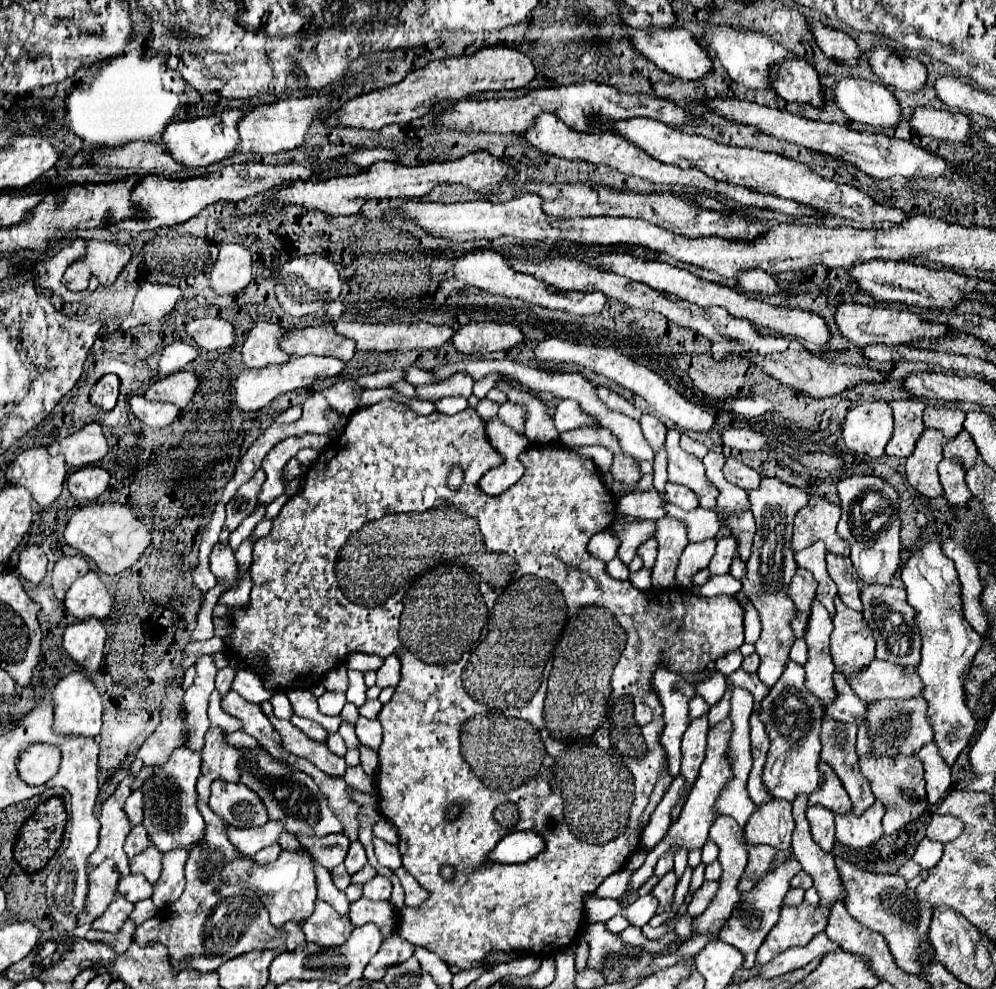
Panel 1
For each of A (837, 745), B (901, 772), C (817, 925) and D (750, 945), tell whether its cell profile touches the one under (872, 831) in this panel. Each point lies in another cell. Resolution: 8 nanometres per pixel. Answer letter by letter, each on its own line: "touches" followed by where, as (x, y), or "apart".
A: touches (864, 811)
B: touches (883, 814)
C: apart
D: apart

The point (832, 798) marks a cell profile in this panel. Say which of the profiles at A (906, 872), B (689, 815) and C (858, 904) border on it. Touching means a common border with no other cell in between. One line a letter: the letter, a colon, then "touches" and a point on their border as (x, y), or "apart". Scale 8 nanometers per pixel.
A: apart
B: apart
C: apart

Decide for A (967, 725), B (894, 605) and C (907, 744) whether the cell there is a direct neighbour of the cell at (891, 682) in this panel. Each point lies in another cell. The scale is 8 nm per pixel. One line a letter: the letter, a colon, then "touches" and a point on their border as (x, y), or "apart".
A: touches (921, 681)
B: touches (889, 662)
C: touches (894, 698)

